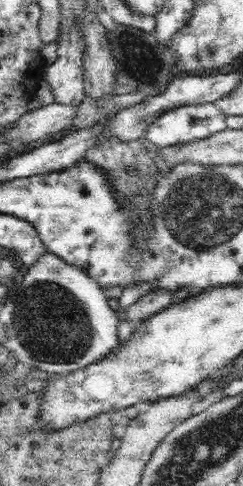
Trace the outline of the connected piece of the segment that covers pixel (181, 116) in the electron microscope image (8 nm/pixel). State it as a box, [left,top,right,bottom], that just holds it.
[146,103,226,148]

